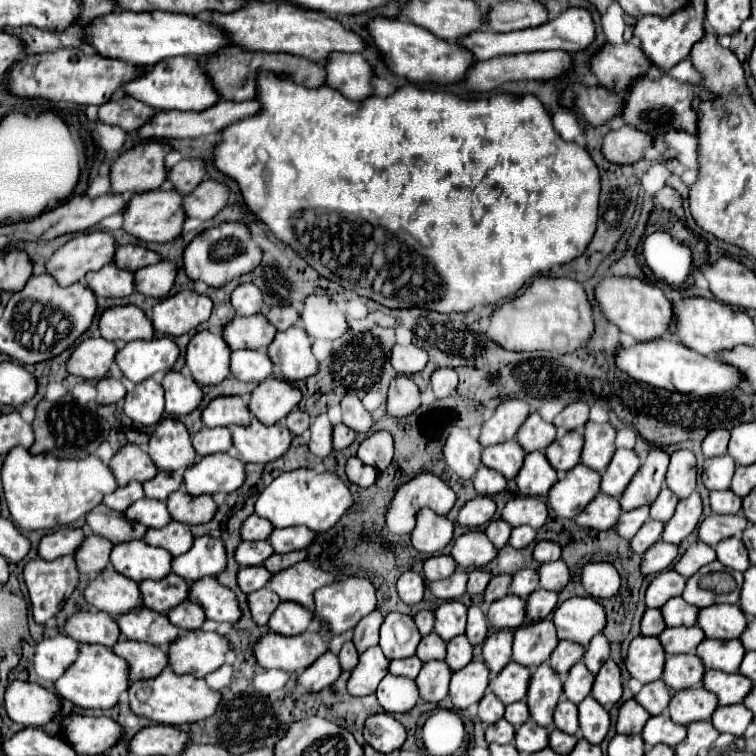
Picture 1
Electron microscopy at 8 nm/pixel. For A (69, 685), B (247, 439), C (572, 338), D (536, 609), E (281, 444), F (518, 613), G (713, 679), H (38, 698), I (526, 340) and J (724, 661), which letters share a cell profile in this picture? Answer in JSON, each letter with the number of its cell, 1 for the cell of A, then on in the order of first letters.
{"A":1,"B":2,"C":3,"D":4,"E":2,"F":5,"G":6,"H":7,"I":3,"J":8}

